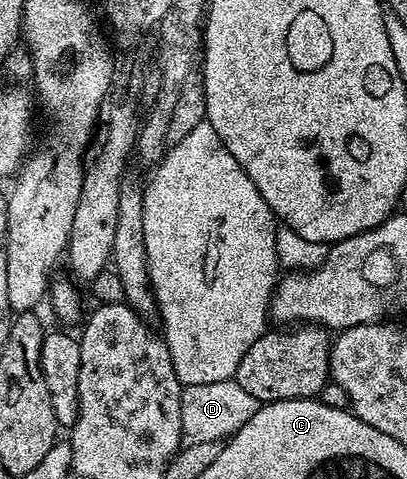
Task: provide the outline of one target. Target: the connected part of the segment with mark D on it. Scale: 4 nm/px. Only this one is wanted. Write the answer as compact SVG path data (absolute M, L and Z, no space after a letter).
M236 378L224 379L223 381L207 381L206 383L190 383L182 386L181 389L181 445L182 447L190 447L191 445L204 445L207 441L215 441L221 443L228 440L239 429L243 429L243 425L247 425L247 421L251 421L251 417L255 417L259 404L255 397L251 397L251 393L247 393L247 389L243 389L243 385L239 385Z

